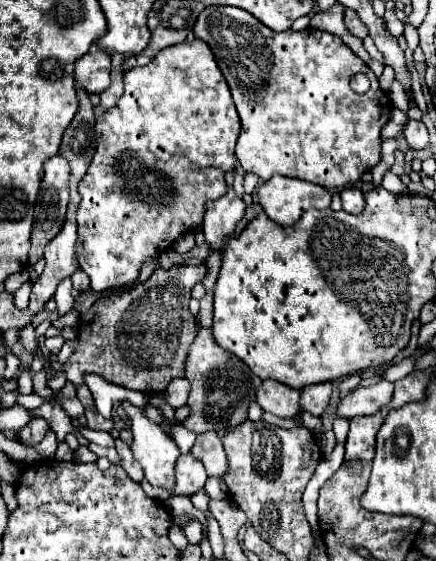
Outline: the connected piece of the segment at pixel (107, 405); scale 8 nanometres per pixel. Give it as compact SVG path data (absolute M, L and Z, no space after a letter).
M85 374L85 382L87 382L87 386L95 398L97 410L105 418L111 418L111 408L118 402L129 401L140 408L149 403L148 394L109 384L107 380L103 380L97 374Z

